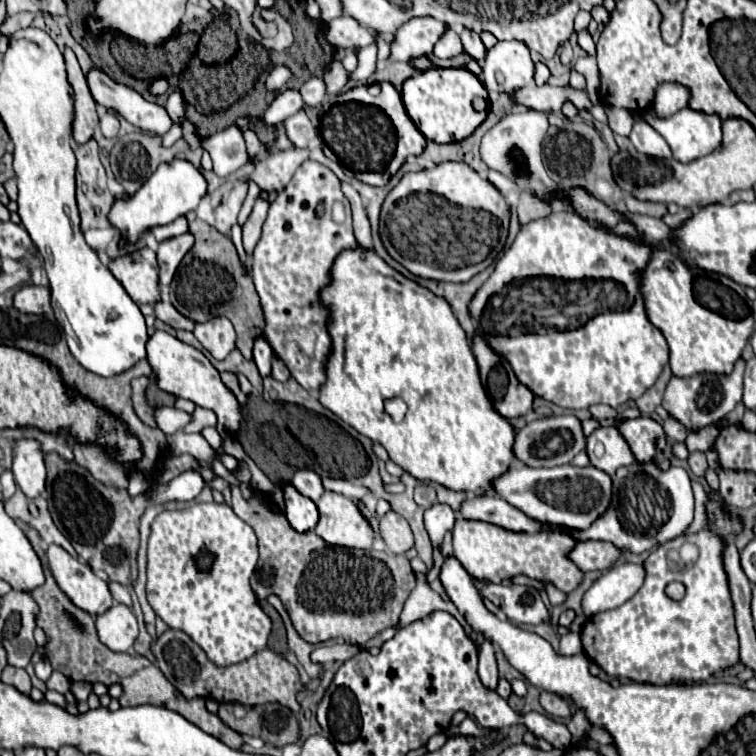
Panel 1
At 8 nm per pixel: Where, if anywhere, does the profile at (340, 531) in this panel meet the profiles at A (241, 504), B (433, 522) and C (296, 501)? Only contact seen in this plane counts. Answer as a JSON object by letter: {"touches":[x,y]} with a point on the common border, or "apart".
{"A":{"touches":[340,545]},"B":"apart","C":{"touches":[319,516]}}

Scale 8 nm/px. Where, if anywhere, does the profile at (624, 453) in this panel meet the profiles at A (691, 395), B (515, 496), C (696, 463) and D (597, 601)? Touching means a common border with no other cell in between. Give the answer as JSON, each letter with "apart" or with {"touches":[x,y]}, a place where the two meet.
{"A":"apart","B":{"touches":[600,469]},"C":"apart","D":"apart"}

